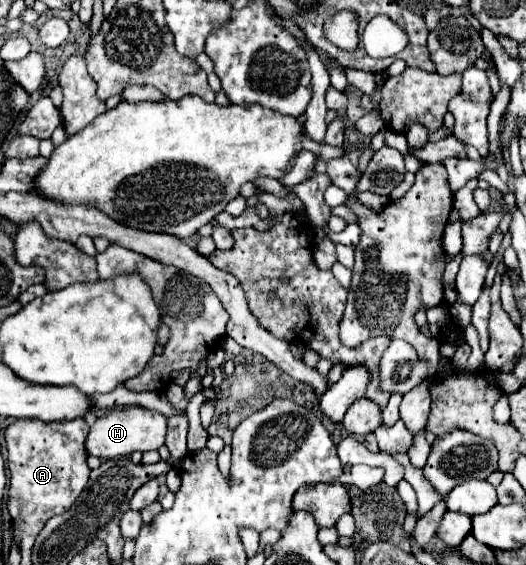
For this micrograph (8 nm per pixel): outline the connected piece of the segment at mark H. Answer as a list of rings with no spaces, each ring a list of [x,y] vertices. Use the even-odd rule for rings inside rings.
[[[116,407],[110,411],[104,411],[96,423],[90,427],[88,439],[86,439],[86,451],[88,455],[102,457],[102,459],[116,459],[122,455],[130,455],[134,451],[150,451],[160,449],[166,439],[168,419],[158,411],[148,411],[144,407]]]

